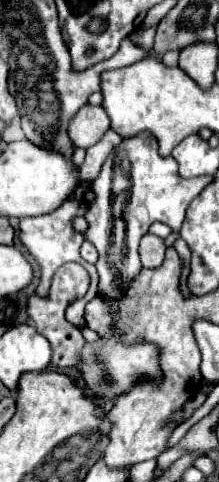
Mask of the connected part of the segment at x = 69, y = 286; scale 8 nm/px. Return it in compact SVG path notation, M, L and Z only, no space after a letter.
M64 263L54 279L52 279L52 287L50 287L50 295L46 299L38 297L36 293L30 295L28 299L28 315L30 315L30 323L36 327L36 331L40 335L44 335L50 345L52 345L52 363L56 367L76 367L80 363L80 353L82 353L82 347L84 347L84 337L82 333L72 327L72 323L66 321L64 317L64 311L68 307L68 303L72 303L74 299L78 297L84 297L84 293L88 291L88 271L82 267L82 265L76 265L76 263Z

